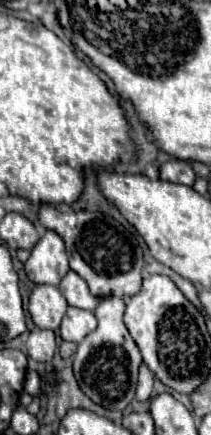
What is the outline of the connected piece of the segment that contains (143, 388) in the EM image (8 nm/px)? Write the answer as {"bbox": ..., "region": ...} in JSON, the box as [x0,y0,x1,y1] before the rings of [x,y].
{"bbox":[136,364,154,402],"region":[[[142,364],[140,366],[140,376],[138,376],[138,390],[136,390],[136,398],[140,402],[150,400],[150,396],[152,396],[152,380],[154,380],[152,372],[148,370],[146,364]]]}

